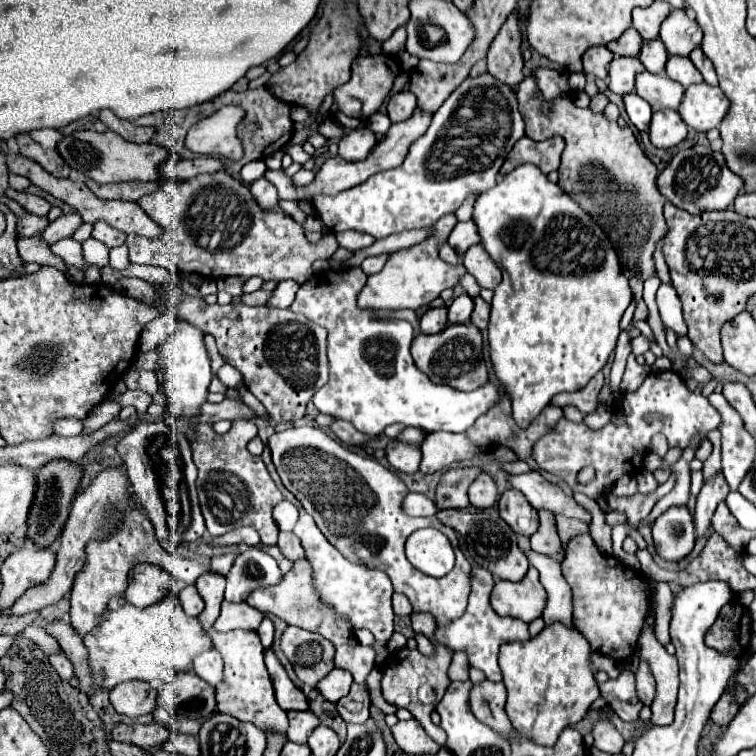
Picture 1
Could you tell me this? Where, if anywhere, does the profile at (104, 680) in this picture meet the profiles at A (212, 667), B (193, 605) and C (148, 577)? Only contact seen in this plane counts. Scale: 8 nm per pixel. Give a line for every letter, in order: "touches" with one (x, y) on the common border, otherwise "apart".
A: touches (198, 655)
B: touches (184, 609)
C: touches (145, 606)

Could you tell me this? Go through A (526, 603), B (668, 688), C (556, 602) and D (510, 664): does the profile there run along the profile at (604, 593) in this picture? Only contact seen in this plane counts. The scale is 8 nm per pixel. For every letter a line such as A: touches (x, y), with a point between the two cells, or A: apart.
A: apart
B: touches (640, 633)
C: touches (571, 592)
D: touches (584, 637)

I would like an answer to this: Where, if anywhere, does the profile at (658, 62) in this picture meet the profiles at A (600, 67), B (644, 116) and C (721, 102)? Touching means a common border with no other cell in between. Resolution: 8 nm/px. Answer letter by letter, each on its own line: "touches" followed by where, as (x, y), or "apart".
A: apart
B: apart
C: apart

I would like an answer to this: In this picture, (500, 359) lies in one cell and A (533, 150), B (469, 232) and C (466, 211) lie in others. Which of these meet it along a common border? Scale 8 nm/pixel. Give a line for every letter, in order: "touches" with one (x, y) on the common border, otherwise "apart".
A: touches (523, 164)
B: touches (476, 230)
C: touches (474, 207)

